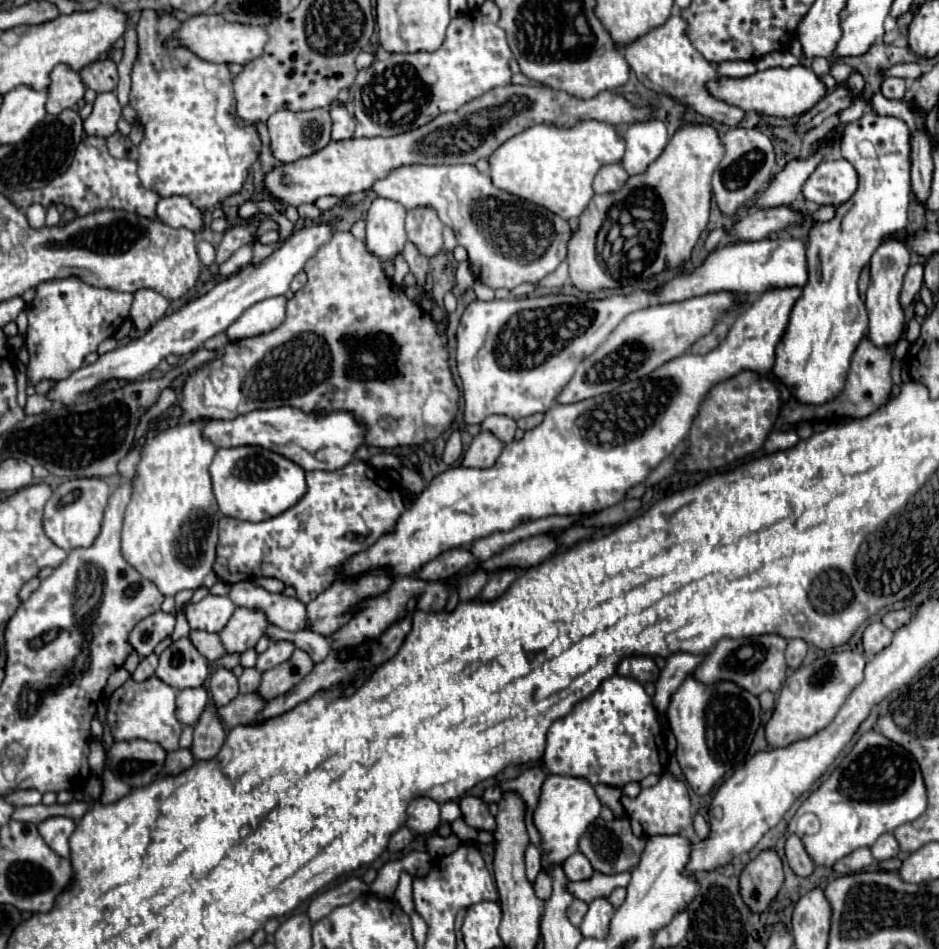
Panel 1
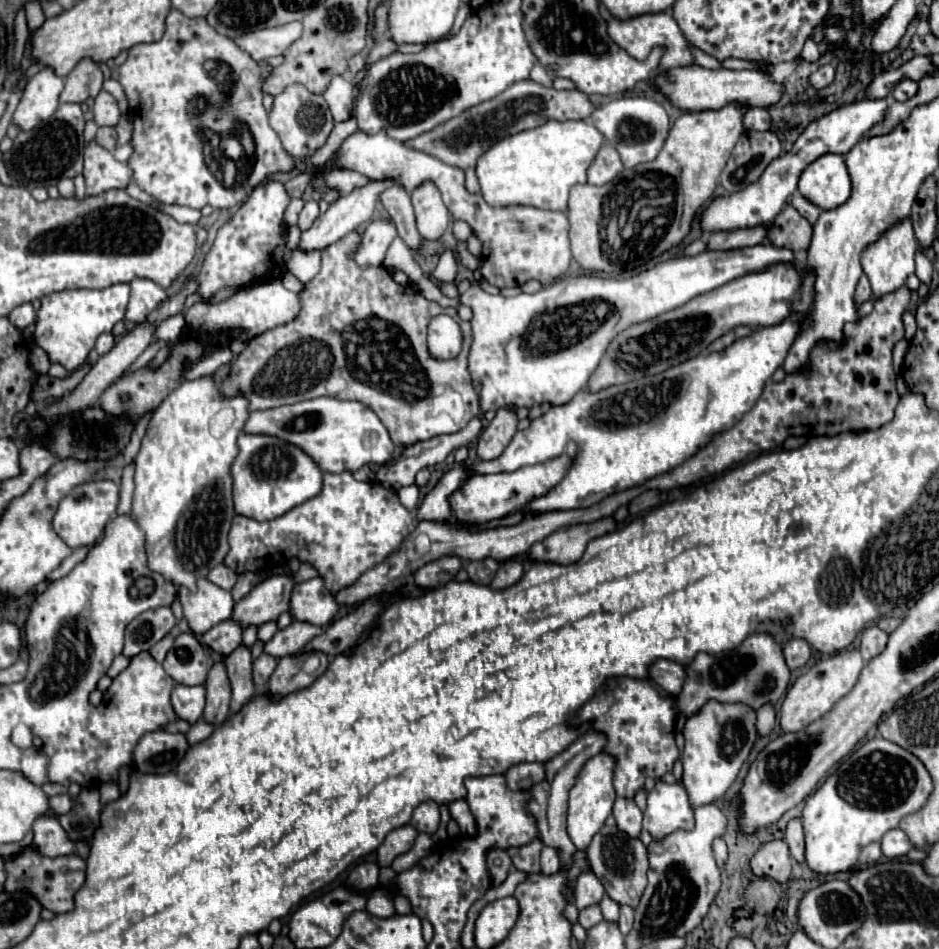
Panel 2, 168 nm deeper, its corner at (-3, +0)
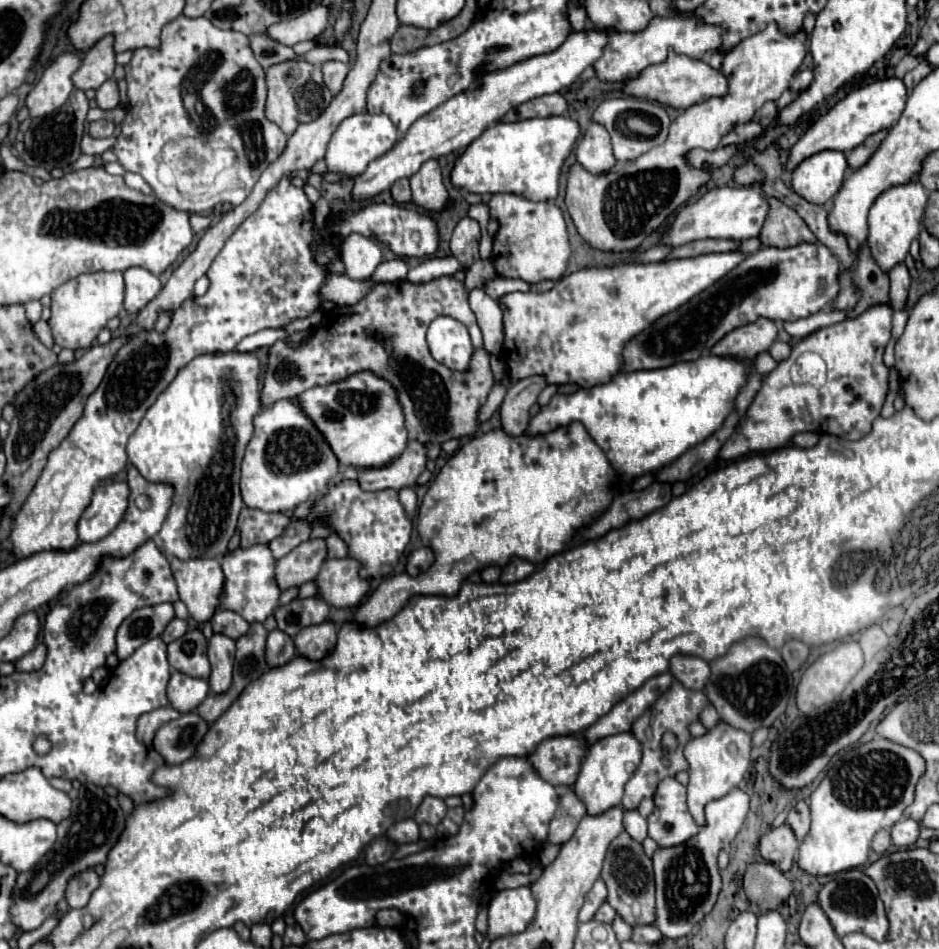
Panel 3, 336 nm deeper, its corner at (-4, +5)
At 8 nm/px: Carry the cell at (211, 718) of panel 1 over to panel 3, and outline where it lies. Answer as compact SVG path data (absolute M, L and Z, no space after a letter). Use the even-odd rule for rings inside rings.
M213 633L213 637L209 639L209 661L211 661L209 687L211 687L211 693L225 693L229 689L233 659L235 659L235 641L227 635Z

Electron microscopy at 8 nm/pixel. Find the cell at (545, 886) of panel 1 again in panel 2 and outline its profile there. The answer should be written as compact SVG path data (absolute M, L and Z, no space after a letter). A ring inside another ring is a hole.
M544 846L544 850L542 850L542 874L550 876L550 872L558 872L558 868L560 868L558 852L554 848Z

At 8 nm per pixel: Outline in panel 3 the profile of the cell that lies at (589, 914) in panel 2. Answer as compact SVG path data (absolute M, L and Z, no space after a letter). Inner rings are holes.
M603 903L601 907L599 907L599 911L597 911L597 915L595 915L595 919L597 921L601 921L601 923L609 923L611 925L611 919L615 919L615 909L609 905L609 903Z

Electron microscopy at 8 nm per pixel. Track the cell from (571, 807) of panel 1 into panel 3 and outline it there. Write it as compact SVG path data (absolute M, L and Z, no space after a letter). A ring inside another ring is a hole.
M631 731L617 733L617 735L607 735L603 739L597 739L585 755L579 779L575 781L575 793L583 799L587 805L587 813L599 815L615 805L621 805L623 799L623 787L635 773L635 769L641 763L641 743L631 735Z

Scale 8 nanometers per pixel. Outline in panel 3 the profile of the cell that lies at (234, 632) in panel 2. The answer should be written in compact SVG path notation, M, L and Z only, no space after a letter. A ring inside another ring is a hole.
M217 611L211 619L211 625L215 633L225 633L231 639L239 639L249 629L249 623L241 615L235 615L233 611Z

